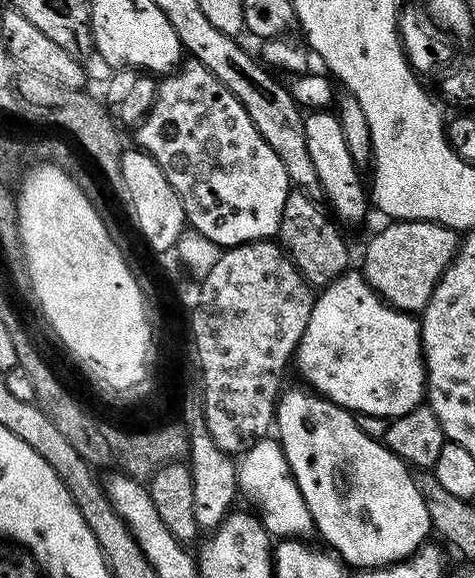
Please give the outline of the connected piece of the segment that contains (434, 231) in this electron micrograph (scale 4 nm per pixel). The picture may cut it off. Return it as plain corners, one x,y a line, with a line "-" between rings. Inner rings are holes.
390,221
365,246
365,259
359,263
367,284
379,297
405,314
420,315
431,300
435,284
451,264
459,245
458,231
438,222

